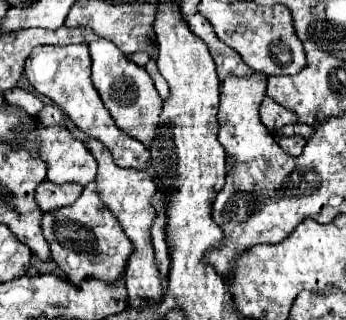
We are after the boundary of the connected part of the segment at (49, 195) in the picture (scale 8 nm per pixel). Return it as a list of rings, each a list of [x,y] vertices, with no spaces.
[[[43,181],[37,189],[35,189],[35,199],[41,211],[53,211],[59,207],[65,207],[69,203],[73,203],[79,195],[81,195],[83,187],[77,183],[63,183],[63,185],[55,185],[49,181]]]

